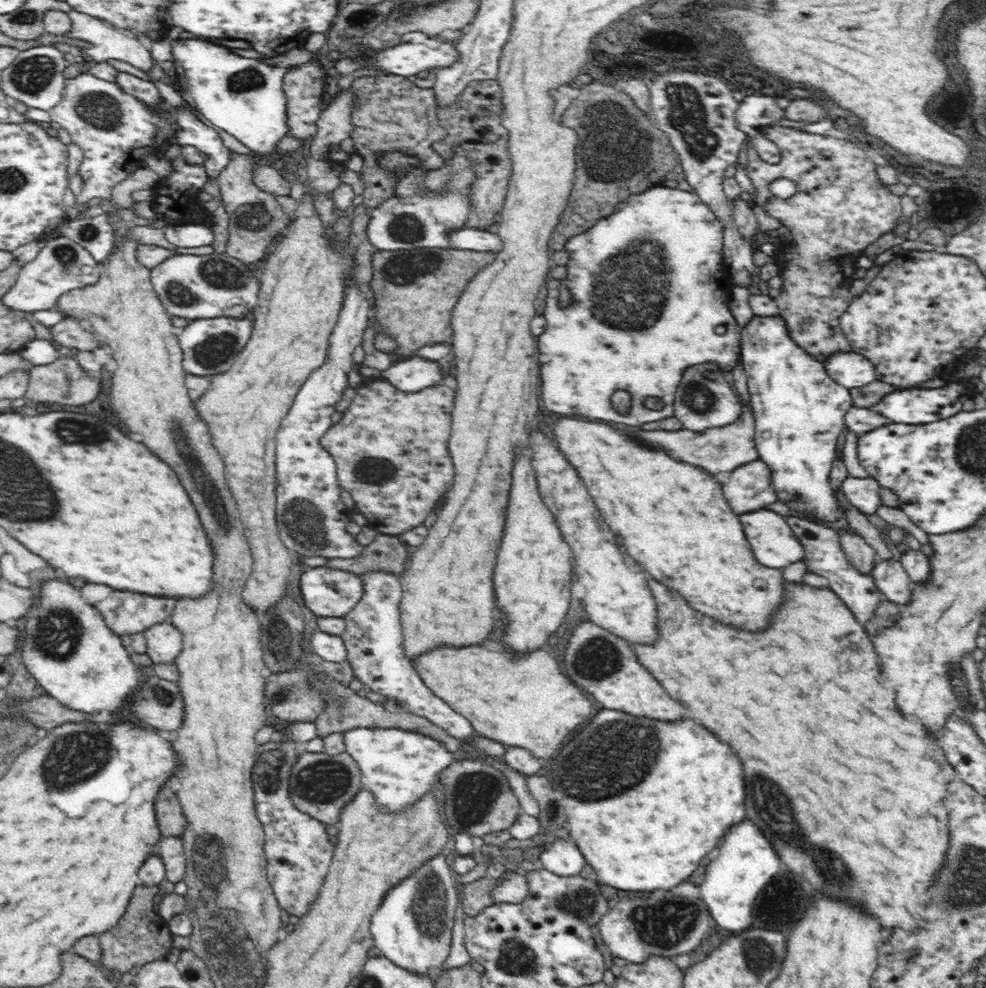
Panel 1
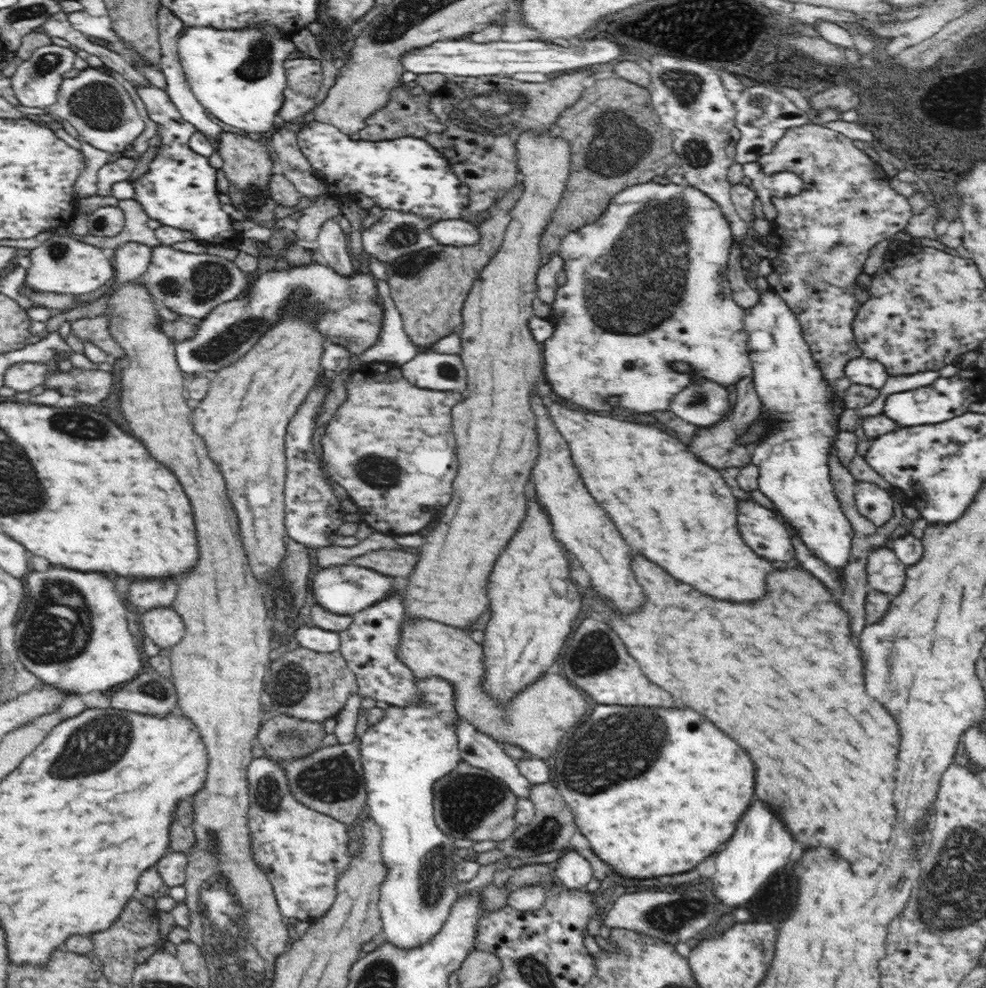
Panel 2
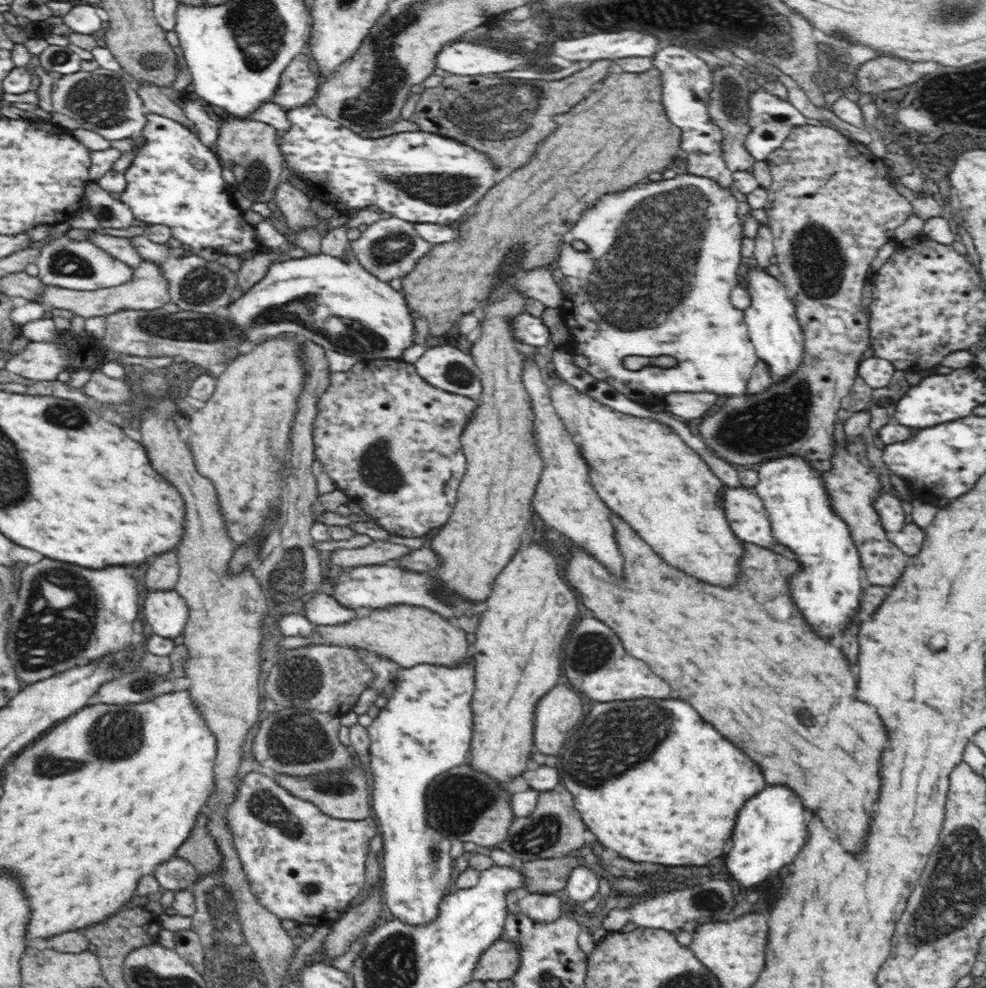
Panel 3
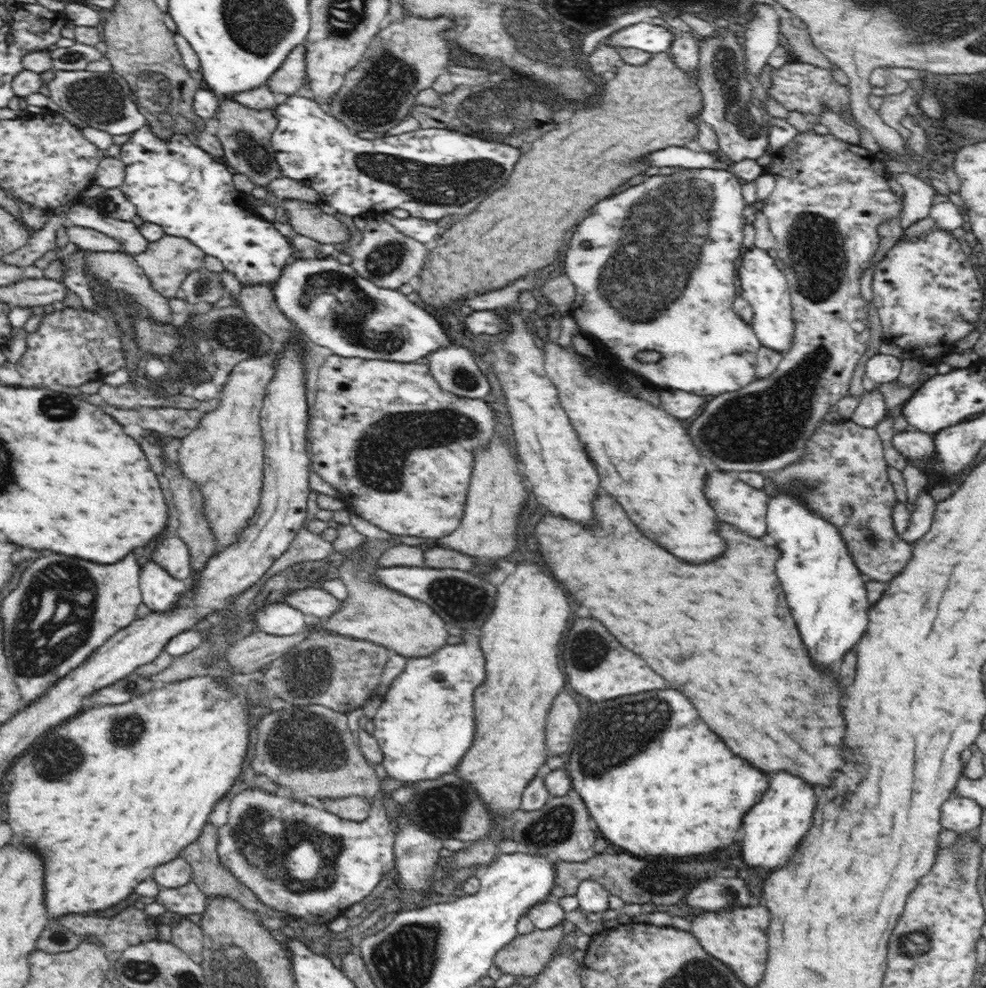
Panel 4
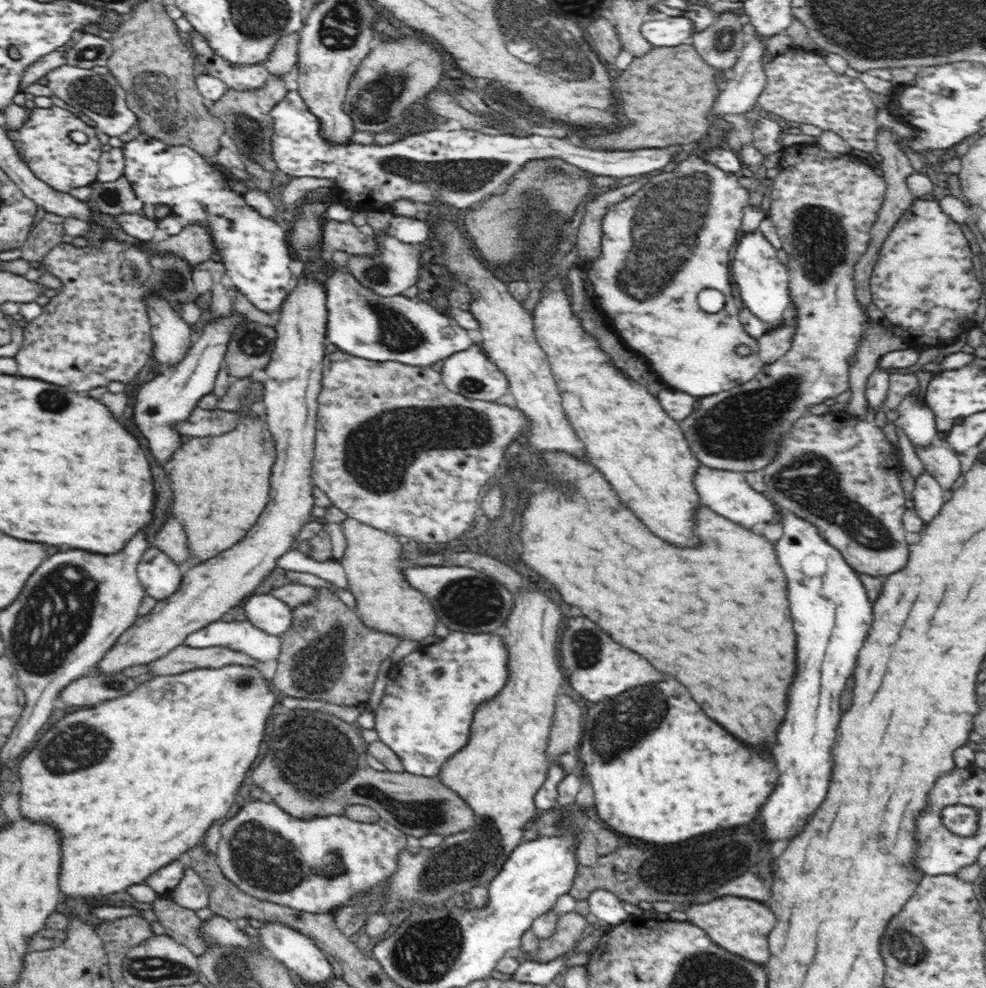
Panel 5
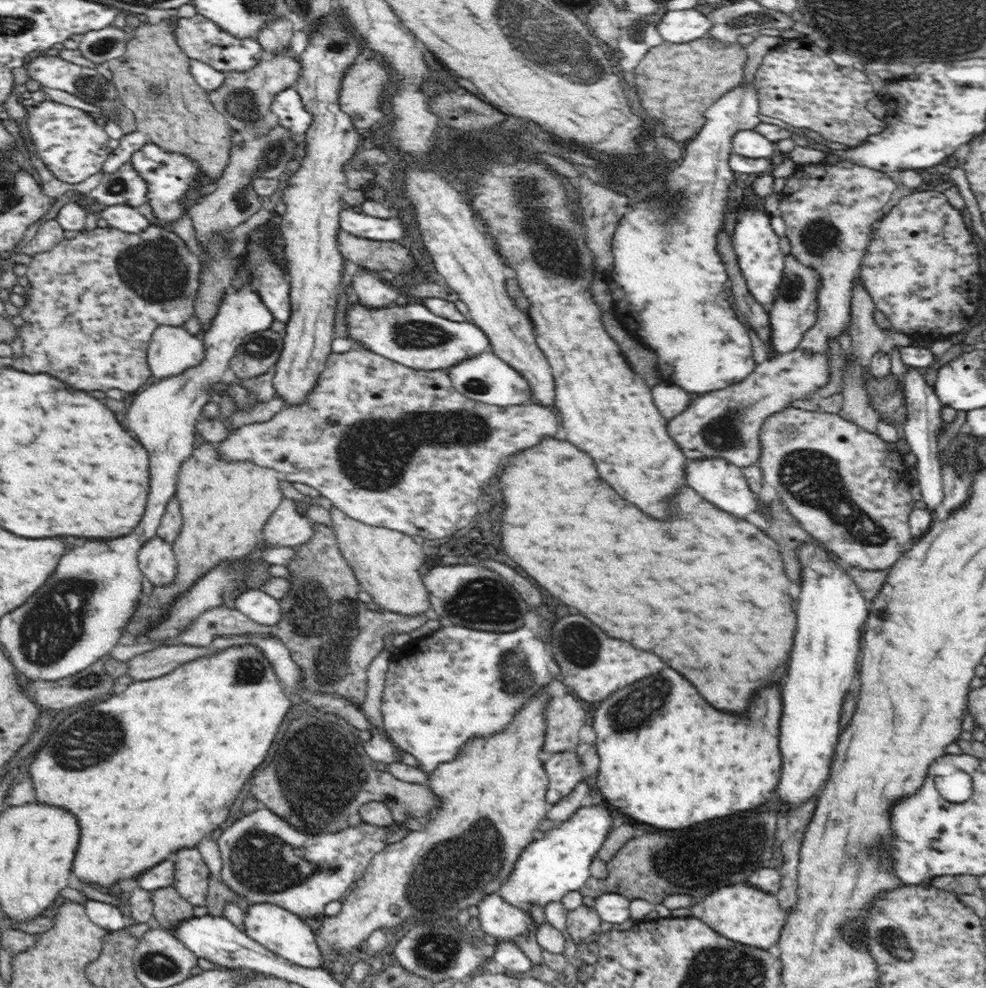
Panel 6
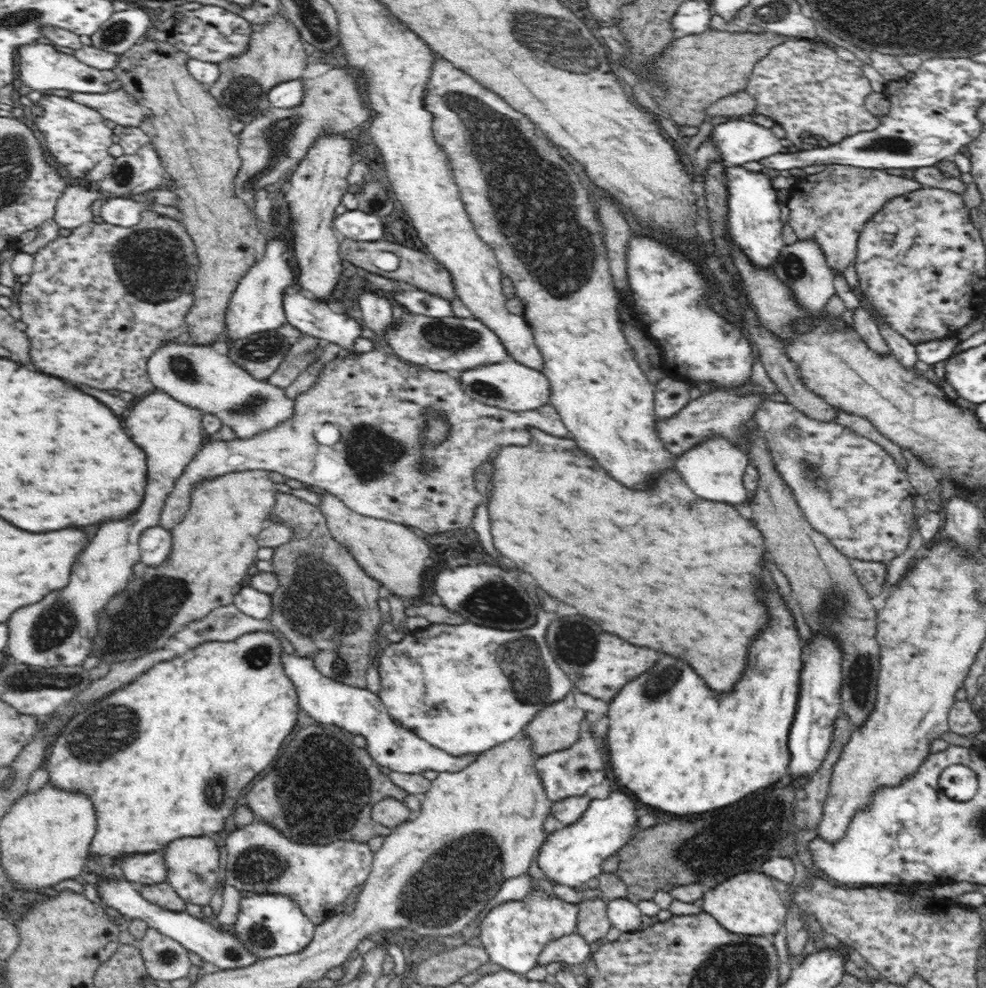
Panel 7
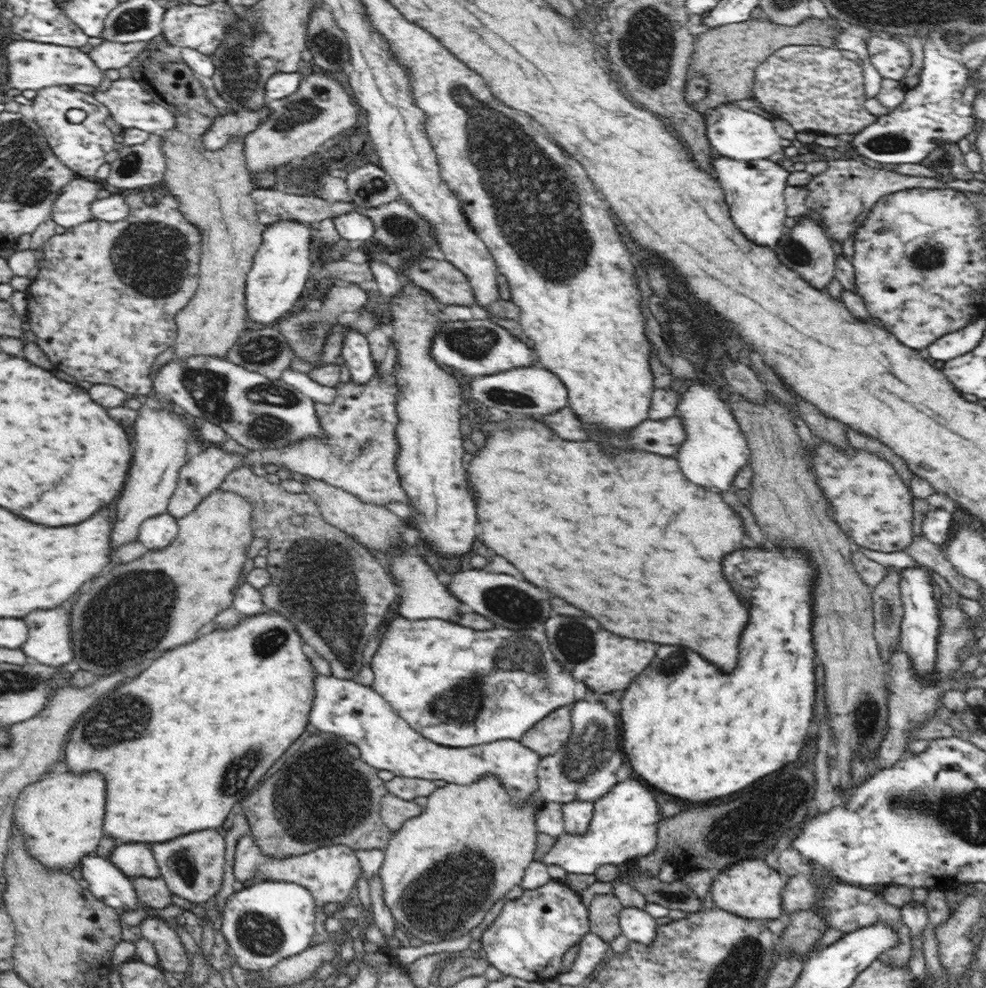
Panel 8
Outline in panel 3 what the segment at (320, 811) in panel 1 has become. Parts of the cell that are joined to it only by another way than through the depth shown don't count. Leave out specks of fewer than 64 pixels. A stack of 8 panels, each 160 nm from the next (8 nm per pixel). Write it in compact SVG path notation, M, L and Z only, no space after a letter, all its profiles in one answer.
M349 746L348 750L351 758L354 759L352 768L348 768L348 770L337 769L332 770L332 772L318 772L318 774L310 774L310 776L274 774L271 778L292 796L314 803L324 814L330 815L332 818L339 818L344 821L368 818L371 810L371 794L366 771L362 769L364 759L353 747Z

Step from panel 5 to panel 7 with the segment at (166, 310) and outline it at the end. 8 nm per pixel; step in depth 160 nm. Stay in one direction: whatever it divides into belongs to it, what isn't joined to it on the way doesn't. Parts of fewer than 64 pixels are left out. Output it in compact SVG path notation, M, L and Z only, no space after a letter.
M168 340L148 358L147 373L154 390L166 392L174 401L202 410L202 414L220 418L222 425L230 427L242 440L273 430L290 421L295 414L295 400L287 398L284 389L250 376L212 345L188 345Z

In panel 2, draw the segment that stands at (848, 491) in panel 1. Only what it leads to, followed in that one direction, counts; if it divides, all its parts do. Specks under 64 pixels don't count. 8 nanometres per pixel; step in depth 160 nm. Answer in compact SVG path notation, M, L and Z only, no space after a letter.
M858 481L854 498L859 513L876 527L886 524L894 514L891 494L874 483Z

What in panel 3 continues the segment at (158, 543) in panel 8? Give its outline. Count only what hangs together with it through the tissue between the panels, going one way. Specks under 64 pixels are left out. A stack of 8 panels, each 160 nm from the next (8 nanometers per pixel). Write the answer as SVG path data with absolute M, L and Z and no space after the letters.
M176 588L148 590L142 612L154 634L171 639L183 634L189 617L188 605Z

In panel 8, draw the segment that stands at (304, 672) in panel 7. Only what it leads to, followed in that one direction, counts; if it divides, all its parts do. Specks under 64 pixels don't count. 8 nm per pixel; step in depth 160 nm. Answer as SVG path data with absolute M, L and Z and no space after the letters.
M316 673L314 677L316 694L310 710L310 724L320 728L322 736L335 735L357 746L361 759L376 770L390 770L395 777L446 780L466 785L480 780L482 774L491 774L499 778L517 806L522 806L530 796L538 795L536 770L542 757L520 741L504 739L466 748L442 746L416 732L372 687L334 674L324 676Z

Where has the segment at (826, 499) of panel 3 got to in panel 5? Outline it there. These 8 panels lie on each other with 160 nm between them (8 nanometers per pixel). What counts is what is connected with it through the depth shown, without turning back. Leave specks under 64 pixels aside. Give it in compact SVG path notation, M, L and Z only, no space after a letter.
M791 511L782 517L783 535L775 546L778 562L786 572L788 583L788 598L790 598L790 612L794 618L794 630L798 636L796 646L796 678L788 688L788 714L786 720L780 724L776 734L774 758L778 766L778 784L774 794L770 794L768 802L762 808L764 820L764 836L766 840L791 840L802 830L808 817L822 800L826 798L830 776L832 776L832 746L836 740L836 724L840 722L840 694L846 688L846 680L855 670L857 656L868 630L872 626L873 603L867 595L861 578L843 557L843 554L821 537L819 530L808 521L796 516Z

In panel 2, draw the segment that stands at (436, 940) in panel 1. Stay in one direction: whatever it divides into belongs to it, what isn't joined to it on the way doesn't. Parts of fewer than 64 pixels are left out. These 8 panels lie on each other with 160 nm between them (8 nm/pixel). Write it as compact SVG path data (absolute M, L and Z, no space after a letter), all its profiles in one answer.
M440 677L416 679L417 681L415 683L421 697L415 703L405 707L389 705L388 708L385 709L385 717L382 717L382 720L377 724L369 726L364 734L360 736L360 758L361 765L363 766L365 789L367 790L368 816L378 825L382 833L381 856L383 862L386 864L386 869L388 869L386 880L380 889L378 907L381 913L382 927L386 942L389 945L398 946L401 950L412 950L412 948L418 948L418 946L430 942L430 938L434 938L442 929L442 925L446 922L446 919L449 918L453 904L459 898L457 894L458 883L455 876L455 863L457 862L456 847L453 842L454 840L446 836L435 823L433 813L433 786L439 778L452 772L456 766L458 766L458 762L461 761L460 750L458 750L458 735L456 735L458 718L460 716L456 712L456 707L454 707L454 686L450 685L448 680Z

